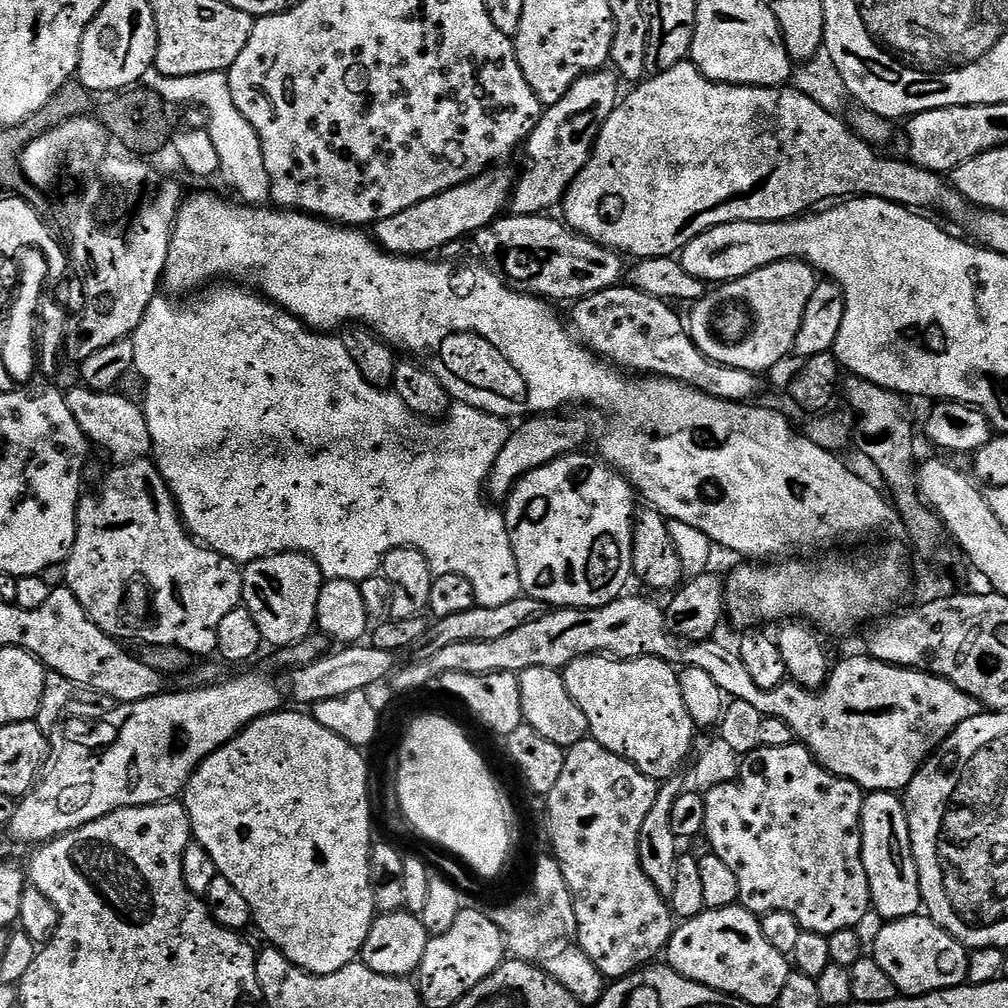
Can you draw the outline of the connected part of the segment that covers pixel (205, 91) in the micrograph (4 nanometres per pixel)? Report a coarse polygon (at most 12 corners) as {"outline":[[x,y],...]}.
{"outline":[[222,72],[157,75],[165,104],[197,104],[237,201],[272,195],[262,142]]}

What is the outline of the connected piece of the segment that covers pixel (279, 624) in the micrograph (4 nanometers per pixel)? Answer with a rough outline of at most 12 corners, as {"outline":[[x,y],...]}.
{"outline":[[311,556],[243,565],[242,604],[265,645],[313,635],[325,579]]}

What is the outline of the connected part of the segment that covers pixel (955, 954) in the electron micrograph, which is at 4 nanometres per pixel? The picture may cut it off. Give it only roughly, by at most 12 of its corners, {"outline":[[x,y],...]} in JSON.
{"outline":[[924,914],[885,922],[871,959],[908,998],[961,987],[969,949]]}

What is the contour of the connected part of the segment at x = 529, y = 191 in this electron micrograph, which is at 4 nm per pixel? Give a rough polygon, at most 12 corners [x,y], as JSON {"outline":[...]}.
{"outline":[[615,71],[587,72],[543,109],[510,212],[559,205],[621,99]]}

